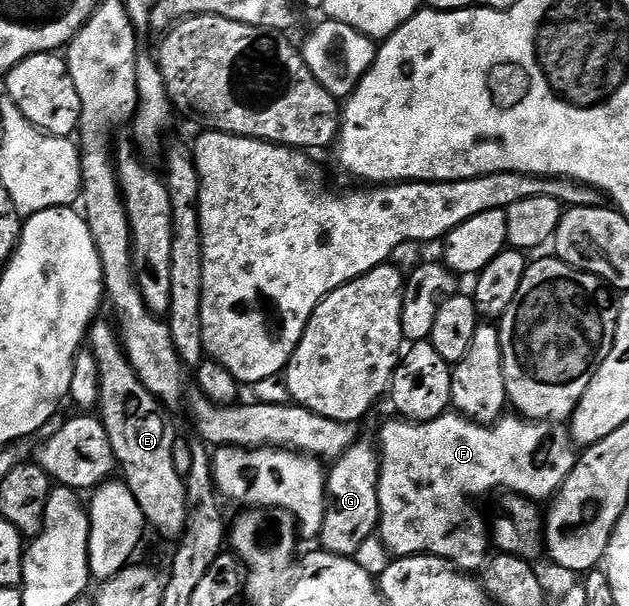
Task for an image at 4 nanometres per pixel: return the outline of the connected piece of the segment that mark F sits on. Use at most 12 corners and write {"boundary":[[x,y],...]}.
{"boundary":[[449,412],[380,430],[389,555],[480,572],[472,498],[540,504],[576,467],[567,425]]}

